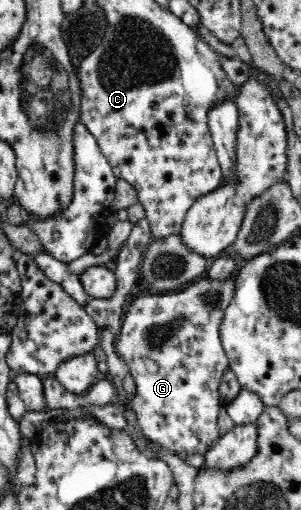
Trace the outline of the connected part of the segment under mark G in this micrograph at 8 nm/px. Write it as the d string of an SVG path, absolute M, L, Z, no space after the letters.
M238 256L236 267L223 278L204 277L194 283L190 282L188 287L178 293L138 297L128 305L128 311L123 313L124 322L115 337L115 353L120 360L126 361L137 386L136 393L127 397L143 436L177 454L182 460L204 453L220 439L218 413L222 402L218 389L222 375L229 367L220 325L224 321L224 311L234 297L237 271L244 264L245 259Z

